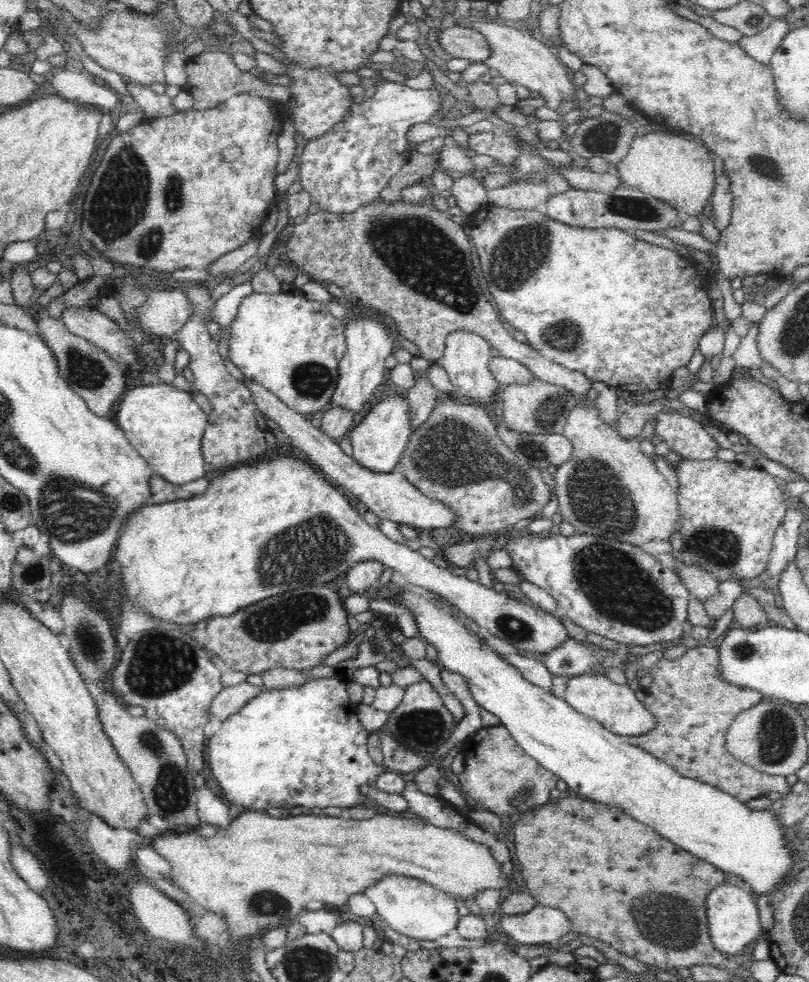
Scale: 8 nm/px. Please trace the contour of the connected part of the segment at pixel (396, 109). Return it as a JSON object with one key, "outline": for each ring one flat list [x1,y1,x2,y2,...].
{"outline":[[370,68,355,72,376,81,376,93,362,103,354,103,350,114,328,134,308,141,299,163,298,180,312,201,326,212,351,213,378,199,378,194,400,172,411,152,406,141,407,130,413,124,438,117,438,110,453,103,447,92,437,88,412,90,404,84,385,81]]}

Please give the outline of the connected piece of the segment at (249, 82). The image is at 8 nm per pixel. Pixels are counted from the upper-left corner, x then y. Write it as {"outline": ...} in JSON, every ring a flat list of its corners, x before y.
{"outline":[[208,50,199,56,190,58,186,64,186,73,188,83,185,91,194,97,193,108,196,110,216,108,222,102,226,102,228,98,242,93,259,93,274,107,280,102,288,102,291,98,290,87,268,85,263,82,262,74,239,70,232,56,219,51]]}

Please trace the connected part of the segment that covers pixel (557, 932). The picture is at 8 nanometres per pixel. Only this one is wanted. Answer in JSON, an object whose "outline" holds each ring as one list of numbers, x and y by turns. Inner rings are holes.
{"outline":[[536,905,530,912,516,916,500,915,500,932,512,936,520,944,555,943,574,930,574,924,560,909]]}

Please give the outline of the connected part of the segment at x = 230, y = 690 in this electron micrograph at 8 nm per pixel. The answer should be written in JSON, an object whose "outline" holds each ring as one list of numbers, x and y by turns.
{"outline":[[248,681,224,687,212,700,212,714,224,720,238,712,248,700,262,694,265,689,263,685,254,686]]}

